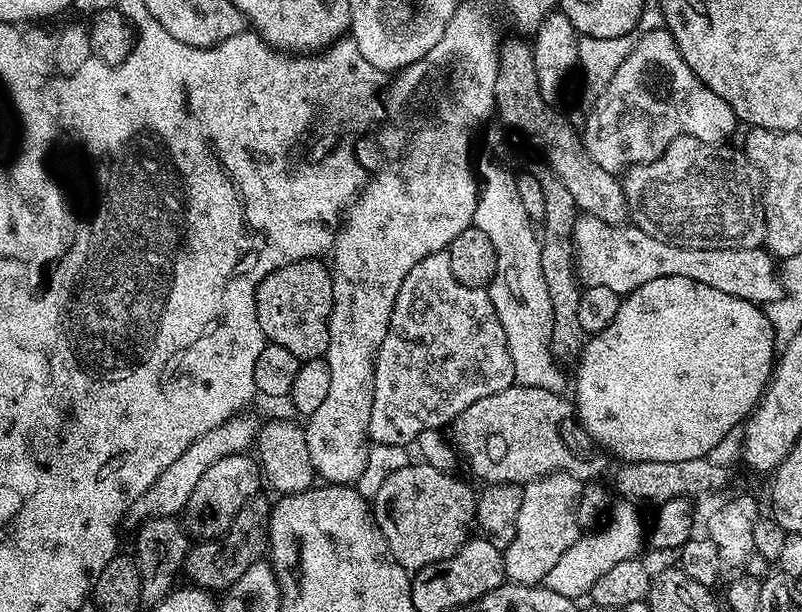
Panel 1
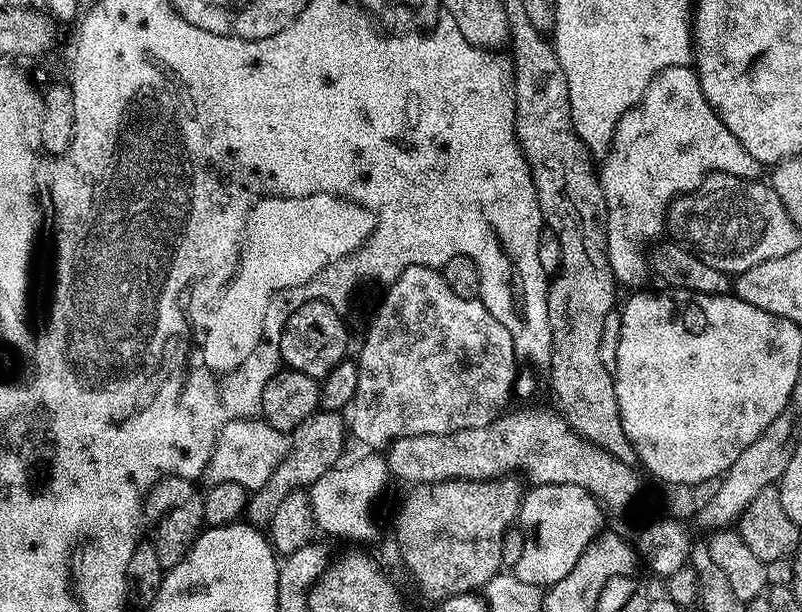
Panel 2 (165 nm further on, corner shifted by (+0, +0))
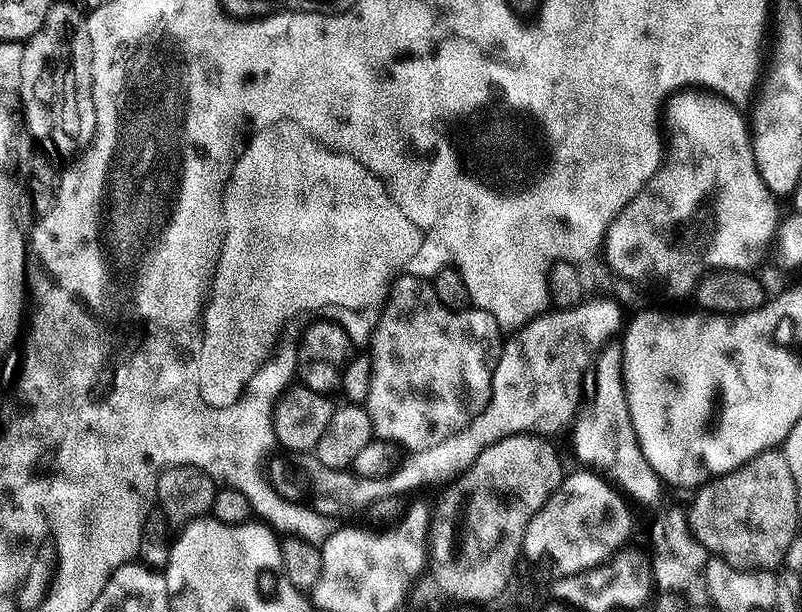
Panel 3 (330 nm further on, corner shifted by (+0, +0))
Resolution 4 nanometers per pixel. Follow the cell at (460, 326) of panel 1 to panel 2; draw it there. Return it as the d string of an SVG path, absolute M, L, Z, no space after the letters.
M415 262L409 263L408 268L406 270L402 270L402 274L397 278L397 280L391 281L391 283L387 285L387 288L388 293L385 294L384 301L381 302L380 309L377 310L376 317L373 318L372 325L369 326L368 333L366 333L364 336L364 345L362 345L360 348L360 358L358 357L359 368L357 370L357 390L356 395L350 401L350 409L352 408L352 420L350 416L351 435L353 432L353 434L356 435L362 443L369 444L369 449L380 450L385 446L391 444L392 441L397 440L398 438L402 438L403 436L421 436L422 434L446 434L447 432L457 432L458 430L462 430L463 428L473 428L479 424L487 424L493 413L497 411L497 409L495 410L495 408L503 402L508 392L510 394L510 391L514 386L513 382L516 376L516 372L515 370L512 370L512 363L514 363L515 360L518 360L518 350L516 349L514 342L512 341L512 332L510 330L506 330L506 326L502 322L498 322L498 318L494 314L490 314L490 310L488 309L488 305L487 303L485 303L485 301L479 298L462 298L458 294L454 294L454 290L450 290L450 286L446 286L443 271L437 270L435 268L428 268L425 264L418 264Z

